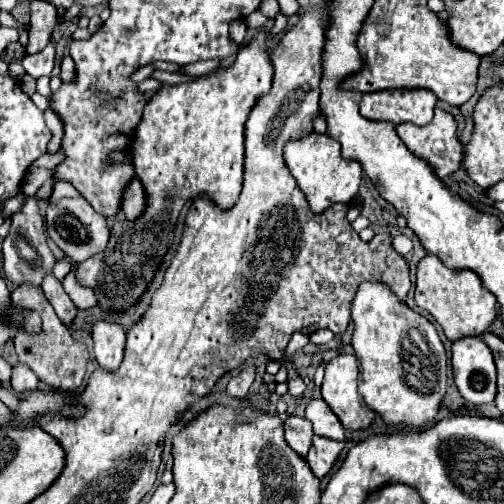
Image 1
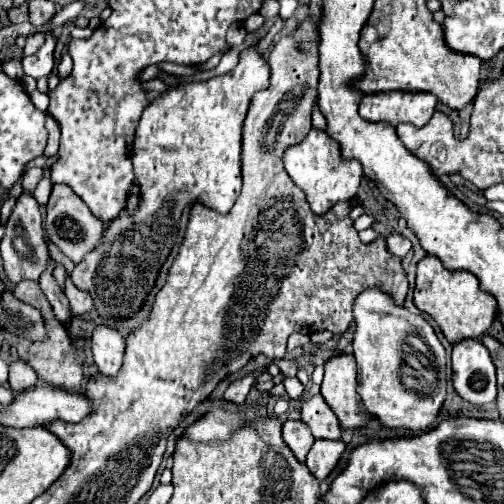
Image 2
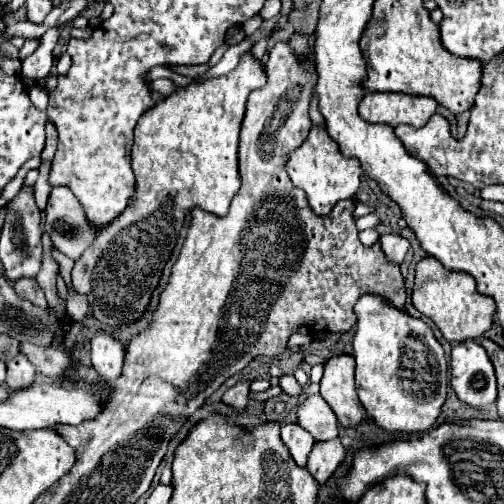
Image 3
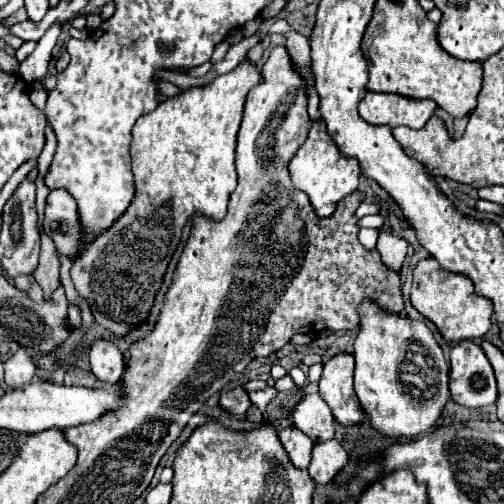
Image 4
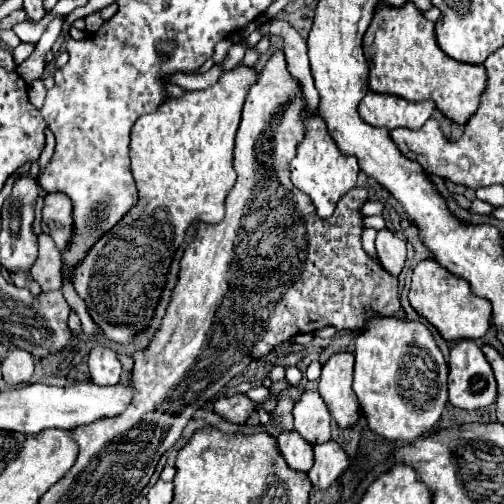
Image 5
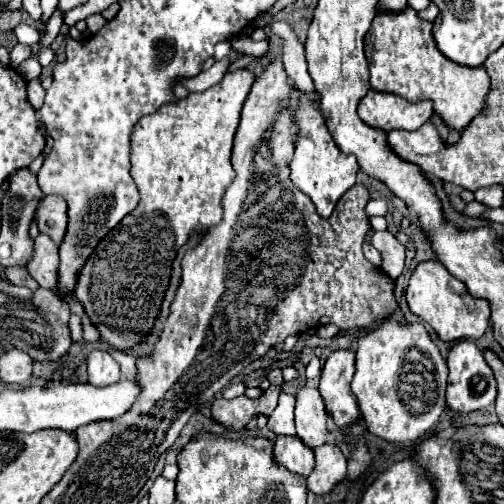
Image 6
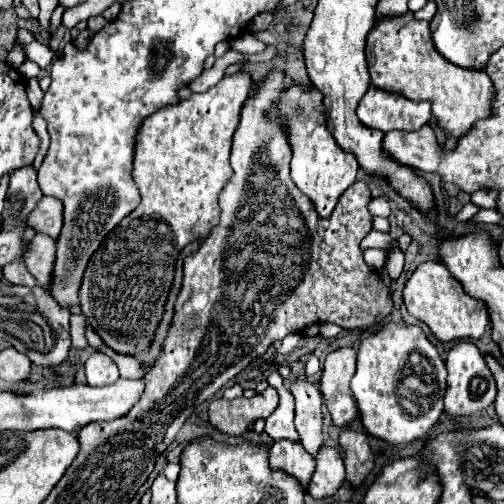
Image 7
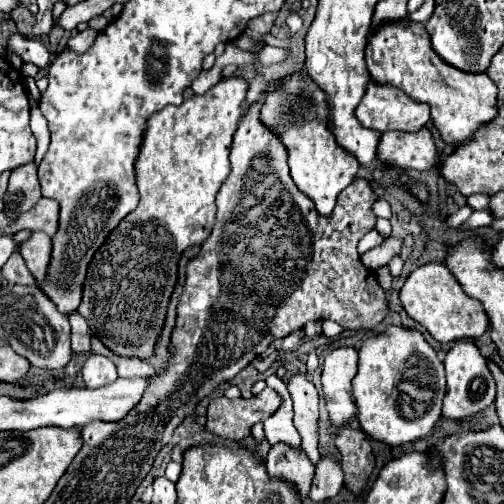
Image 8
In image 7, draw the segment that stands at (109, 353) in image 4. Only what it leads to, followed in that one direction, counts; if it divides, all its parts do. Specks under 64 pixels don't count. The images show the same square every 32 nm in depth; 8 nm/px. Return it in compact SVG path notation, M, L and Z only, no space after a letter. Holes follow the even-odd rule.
M92 352L84 364L88 386L106 386L118 380L118 368L106 354Z

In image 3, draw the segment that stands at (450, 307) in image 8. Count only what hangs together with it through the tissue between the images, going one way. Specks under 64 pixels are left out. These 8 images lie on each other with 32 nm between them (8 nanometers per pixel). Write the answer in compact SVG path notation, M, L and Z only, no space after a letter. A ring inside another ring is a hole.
M426 256L416 264L416 278L412 288L414 308L428 316L448 342L462 342L468 338L480 338L492 326L494 300L480 294L472 276L464 272L446 270L434 256Z

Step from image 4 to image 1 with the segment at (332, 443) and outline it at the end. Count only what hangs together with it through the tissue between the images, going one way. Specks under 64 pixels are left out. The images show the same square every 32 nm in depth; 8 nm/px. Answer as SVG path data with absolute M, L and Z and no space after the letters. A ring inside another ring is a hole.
M314 436L314 442L308 450L306 462L312 468L316 478L322 480L330 472L330 468L338 460L340 452L344 450L344 446L346 446L346 442L336 442L336 440L328 440L322 436Z

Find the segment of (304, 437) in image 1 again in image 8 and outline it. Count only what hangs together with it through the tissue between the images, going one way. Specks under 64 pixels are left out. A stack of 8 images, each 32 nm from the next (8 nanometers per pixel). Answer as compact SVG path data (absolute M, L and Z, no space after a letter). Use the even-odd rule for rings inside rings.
M276 444L268 452L266 470L268 470L268 476L280 478L280 480L292 484L296 488L296 494L300 496L300 500L308 498L308 488L310 488L310 482L314 476L314 468L304 452L296 454L286 444Z

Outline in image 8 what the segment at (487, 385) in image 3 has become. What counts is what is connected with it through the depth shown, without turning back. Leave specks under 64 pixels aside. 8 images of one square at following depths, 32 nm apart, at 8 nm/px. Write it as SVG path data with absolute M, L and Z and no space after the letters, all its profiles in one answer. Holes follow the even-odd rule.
M468 340L456 342L452 346L452 350L446 354L444 368L446 368L446 396L444 396L444 406L442 406L444 418L462 420L476 412L486 410L494 402L494 396L496 396L494 378L488 370L484 356L472 342L468 342Z

